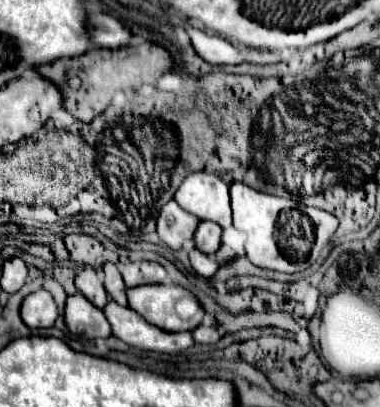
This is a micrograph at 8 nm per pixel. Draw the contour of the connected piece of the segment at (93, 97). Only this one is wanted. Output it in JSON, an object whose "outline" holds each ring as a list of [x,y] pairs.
{"outline":[[[135,41],[123,49],[89,49],[85,55],[69,61],[53,61],[45,67],[37,67],[39,73],[47,79],[53,79],[65,91],[65,109],[77,119],[89,123],[97,115],[101,115],[109,105],[117,91],[137,87],[137,85],[155,85],[159,77],[171,73],[175,67],[173,55],[157,43],[151,41]]]}

